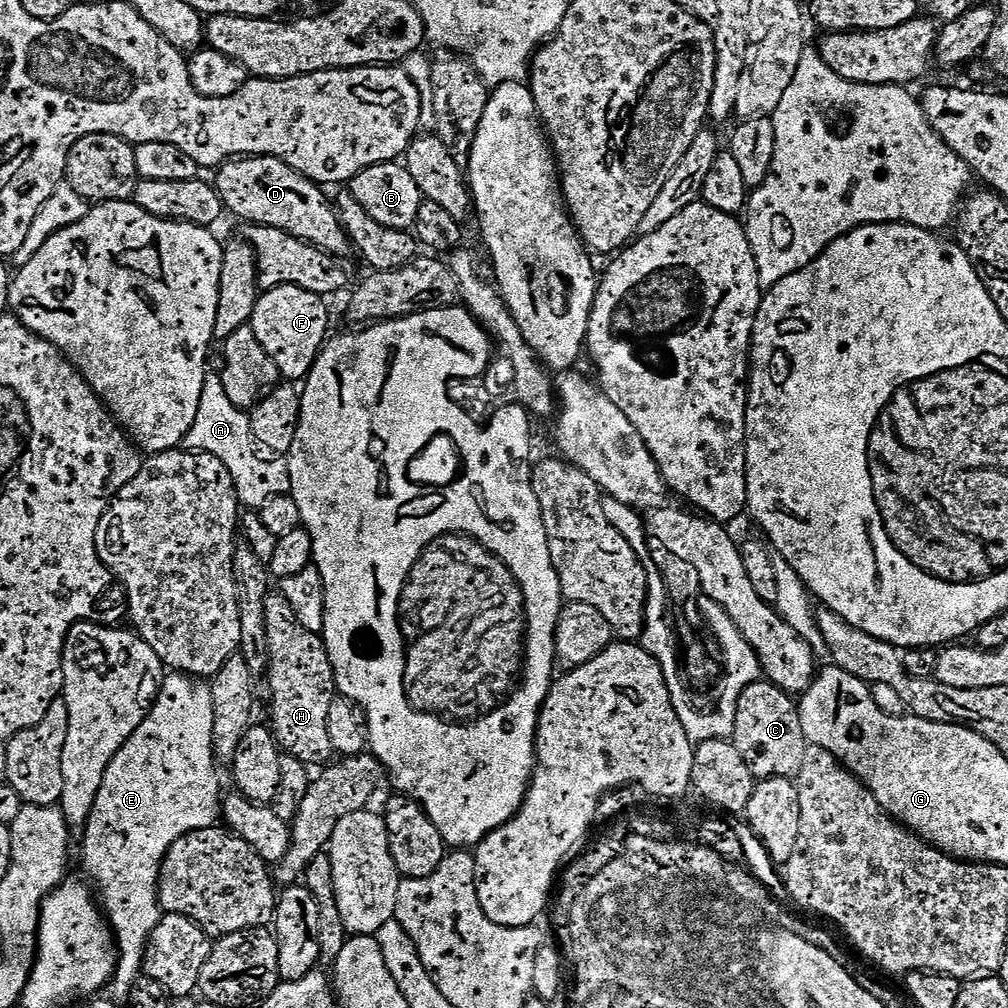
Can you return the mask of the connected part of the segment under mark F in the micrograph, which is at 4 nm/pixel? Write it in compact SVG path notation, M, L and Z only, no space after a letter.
M275 288L259 297L250 327L254 330L262 350L270 354L270 362L278 366L285 381L307 381L317 358L324 351L330 339L328 308L324 304L327 303L321 297L306 294L306 290L301 288Z

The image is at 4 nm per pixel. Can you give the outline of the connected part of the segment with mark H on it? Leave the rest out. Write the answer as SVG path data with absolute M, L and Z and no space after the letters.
M279 594L269 595L266 602L266 630L268 696L272 699L270 731L276 737L283 755L293 756L298 762L309 766L323 765L334 756L328 727L330 706L338 692L328 649L321 637L310 634L310 630L294 618L290 602Z

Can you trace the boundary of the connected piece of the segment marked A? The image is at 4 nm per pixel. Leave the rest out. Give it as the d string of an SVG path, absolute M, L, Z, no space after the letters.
M209 375L202 390L202 406L198 410L198 422L194 422L194 430L190 430L183 447L202 456L218 458L218 462L222 462L222 466L230 470L230 478L234 478L236 493L245 509L259 510L274 498L292 494L292 479L287 459L280 458L272 462L276 464L267 464L263 460L265 457L258 451L257 442L252 436L249 413L240 412L238 406L230 402L229 396L226 395L226 386L219 375Z

